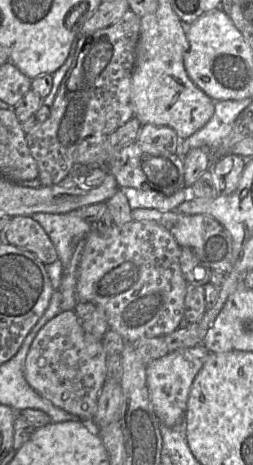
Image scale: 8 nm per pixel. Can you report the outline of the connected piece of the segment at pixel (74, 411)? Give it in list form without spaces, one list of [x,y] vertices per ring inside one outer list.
[[[65,310],[47,322],[34,338],[26,356],[24,376],[27,383],[54,406],[81,421],[93,422],[106,371],[107,354],[102,341],[85,332],[74,310]]]

